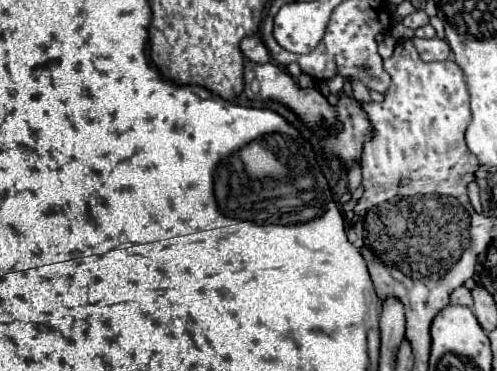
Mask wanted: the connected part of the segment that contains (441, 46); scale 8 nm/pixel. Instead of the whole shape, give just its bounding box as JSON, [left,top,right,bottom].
[413,37,451,61]

